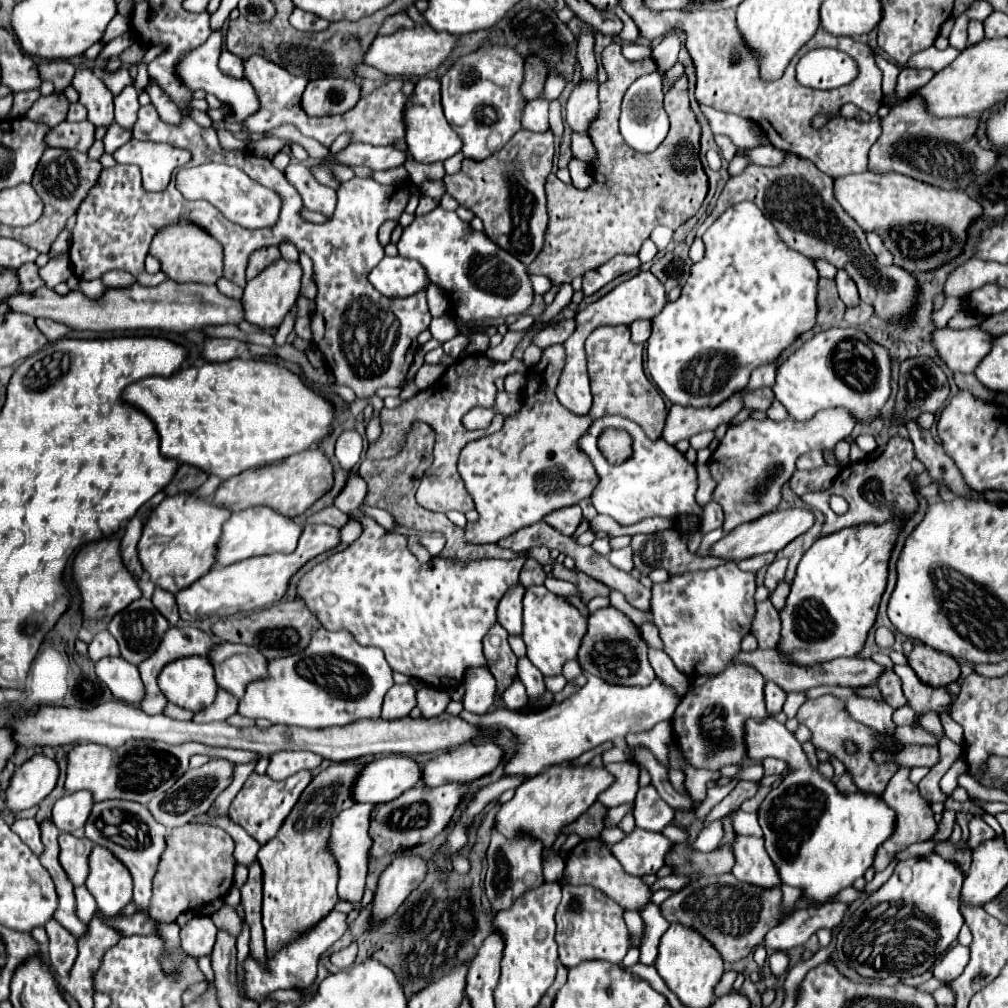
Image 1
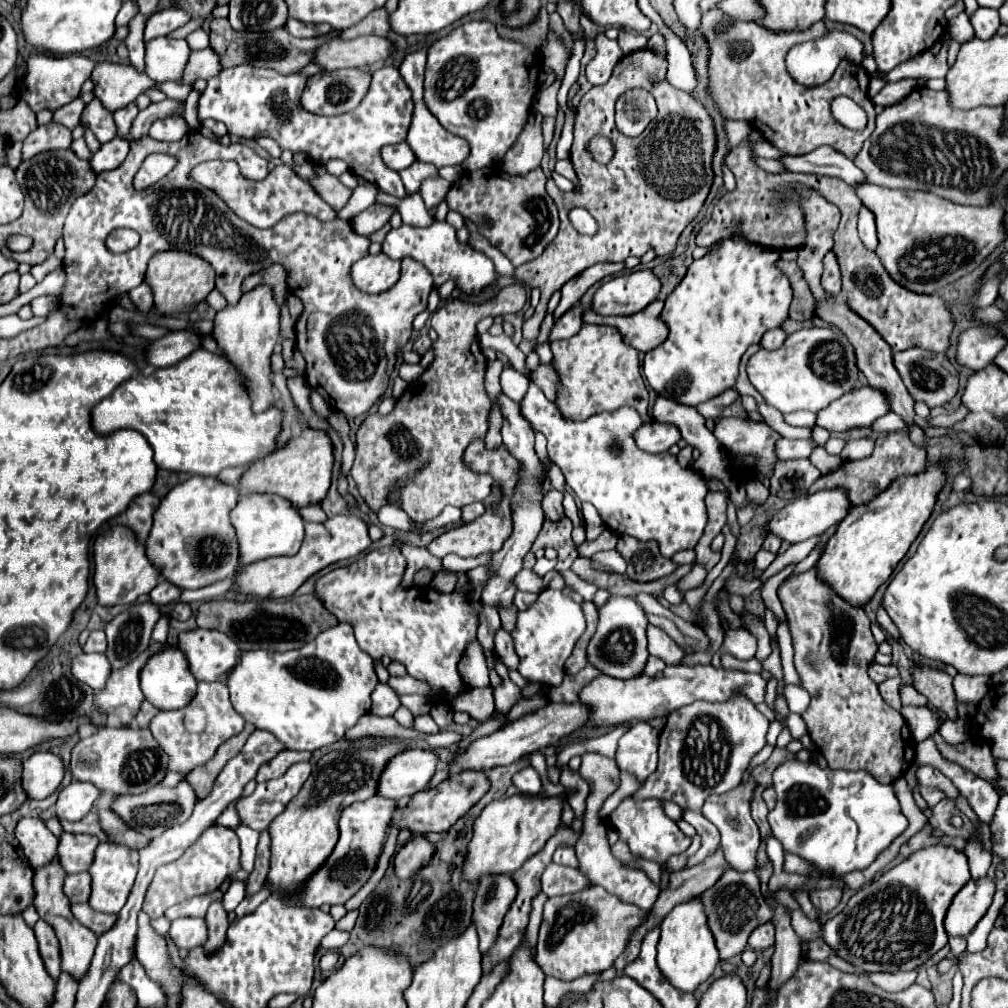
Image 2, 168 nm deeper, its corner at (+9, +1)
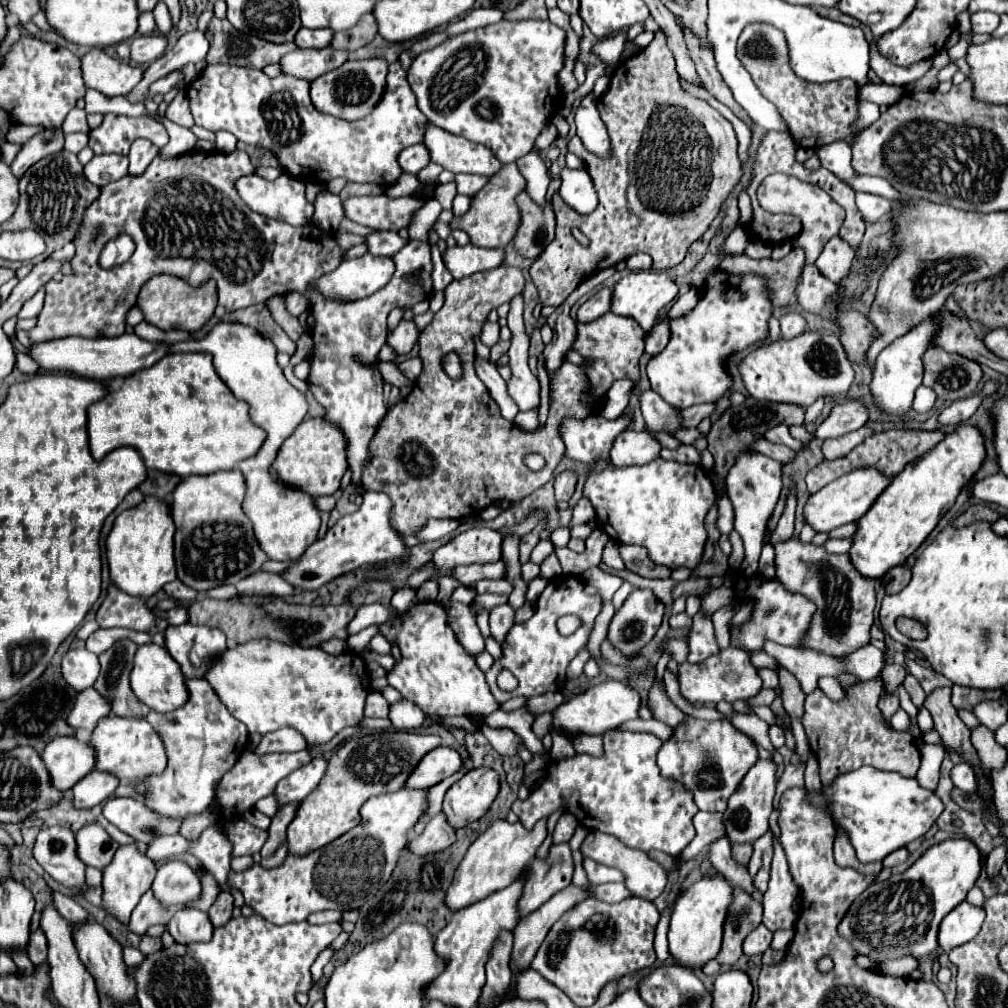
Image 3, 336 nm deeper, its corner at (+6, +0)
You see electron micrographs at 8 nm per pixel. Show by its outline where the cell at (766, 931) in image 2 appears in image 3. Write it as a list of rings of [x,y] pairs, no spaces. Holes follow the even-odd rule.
[[[764,925],[756,927],[748,939],[744,939],[744,955],[748,957],[754,957],[754,955],[760,955],[764,953],[772,943],[772,931]]]

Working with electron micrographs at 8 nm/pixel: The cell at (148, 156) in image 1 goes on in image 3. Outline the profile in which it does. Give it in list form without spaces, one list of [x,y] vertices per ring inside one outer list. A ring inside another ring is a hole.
[[[96,155],[84,165],[84,175],[90,183],[104,187],[110,181],[118,181],[128,173],[128,157],[124,155]]]

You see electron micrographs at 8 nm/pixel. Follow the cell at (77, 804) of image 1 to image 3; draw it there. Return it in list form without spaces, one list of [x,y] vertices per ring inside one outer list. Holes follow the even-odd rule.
[[[90,771],[72,789],[72,805],[74,805],[74,809],[92,809],[94,805],[106,801],[114,793],[118,783],[120,783],[118,777],[112,777],[108,773]]]

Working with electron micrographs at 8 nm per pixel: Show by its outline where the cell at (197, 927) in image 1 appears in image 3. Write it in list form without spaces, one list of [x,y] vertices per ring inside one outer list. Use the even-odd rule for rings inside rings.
[[[182,909],[174,913],[172,921],[168,923],[168,933],[174,937],[176,943],[198,943],[198,941],[208,941],[212,937],[212,923],[206,913],[198,909]]]

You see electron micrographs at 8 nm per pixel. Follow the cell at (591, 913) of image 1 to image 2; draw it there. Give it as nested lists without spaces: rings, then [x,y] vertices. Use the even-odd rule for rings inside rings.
[[[593,886],[585,892],[549,898],[545,902],[543,922],[539,928],[537,964],[545,976],[573,982],[585,974],[599,974],[625,952],[629,944],[629,932],[645,920],[645,912],[635,904],[625,904],[617,896],[607,894],[601,886]]]

